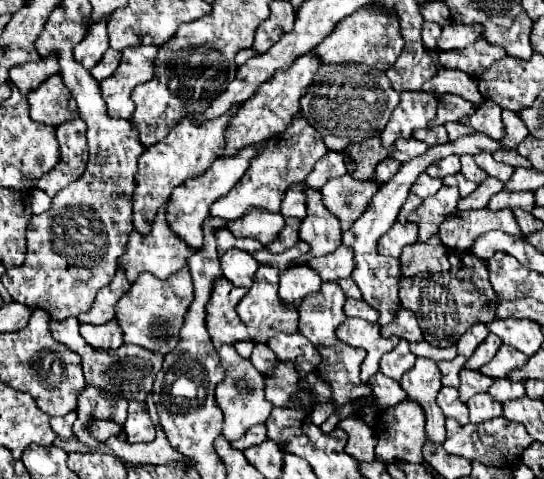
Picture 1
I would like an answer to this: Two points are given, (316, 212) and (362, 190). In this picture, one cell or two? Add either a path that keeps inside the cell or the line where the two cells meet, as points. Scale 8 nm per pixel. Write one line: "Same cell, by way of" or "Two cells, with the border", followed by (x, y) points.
Two cells, with the border (321, 191), (325, 206), (335, 216), (337, 216), (337, 218), (339, 218), (342, 231)

